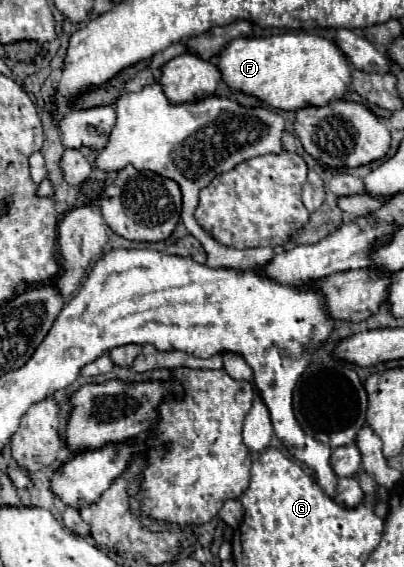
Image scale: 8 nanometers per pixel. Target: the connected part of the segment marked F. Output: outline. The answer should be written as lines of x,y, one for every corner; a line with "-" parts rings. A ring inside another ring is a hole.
287,31
271,37
235,38
215,58
221,80
233,92
259,98
271,108
299,110
341,98
351,84
351,64
341,50
314,32

